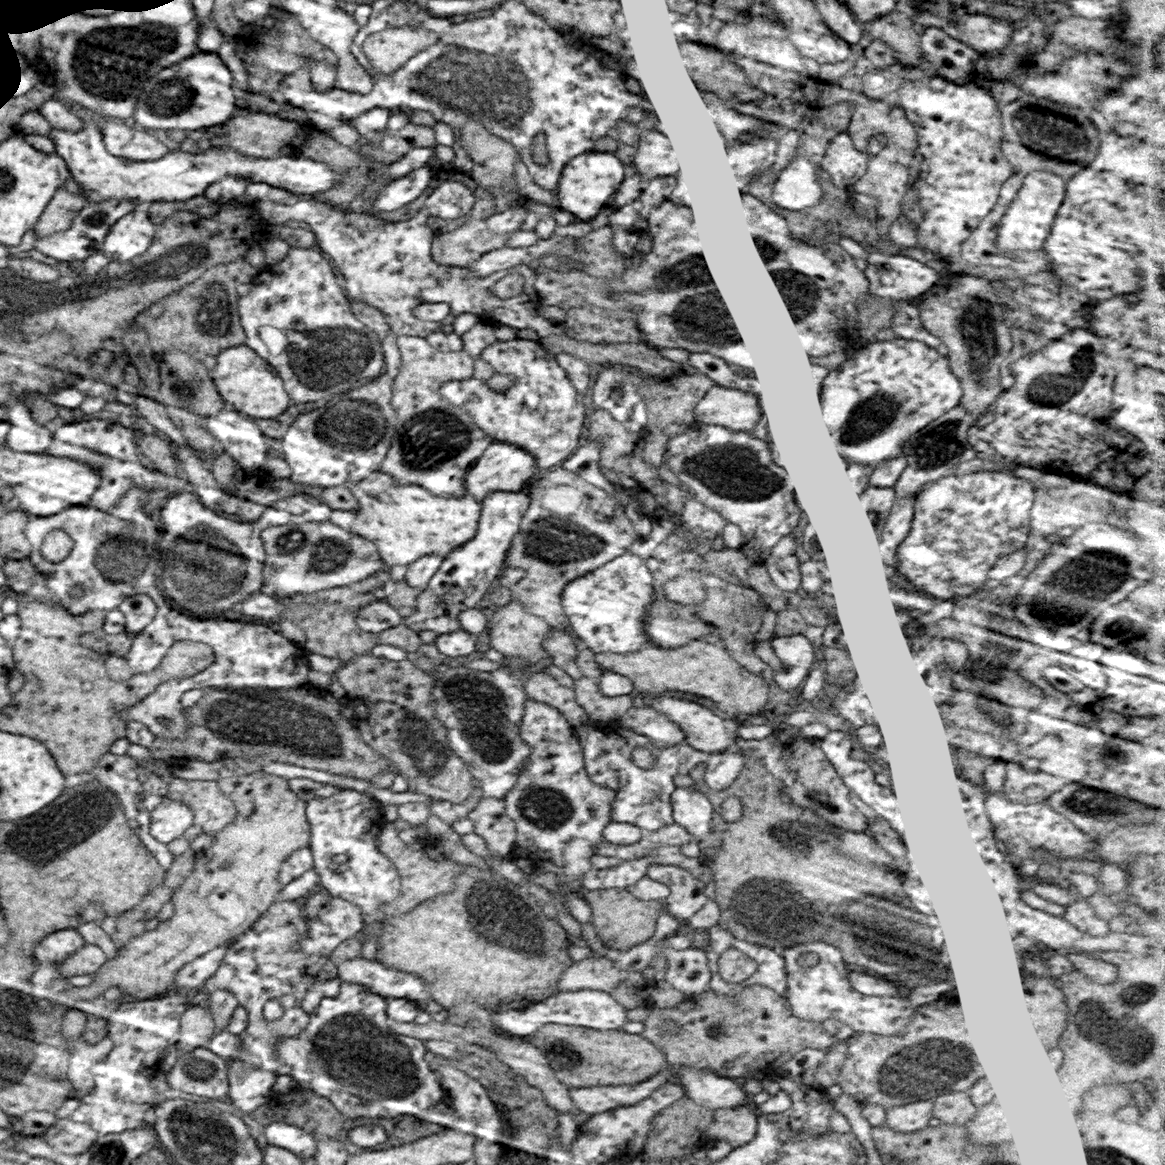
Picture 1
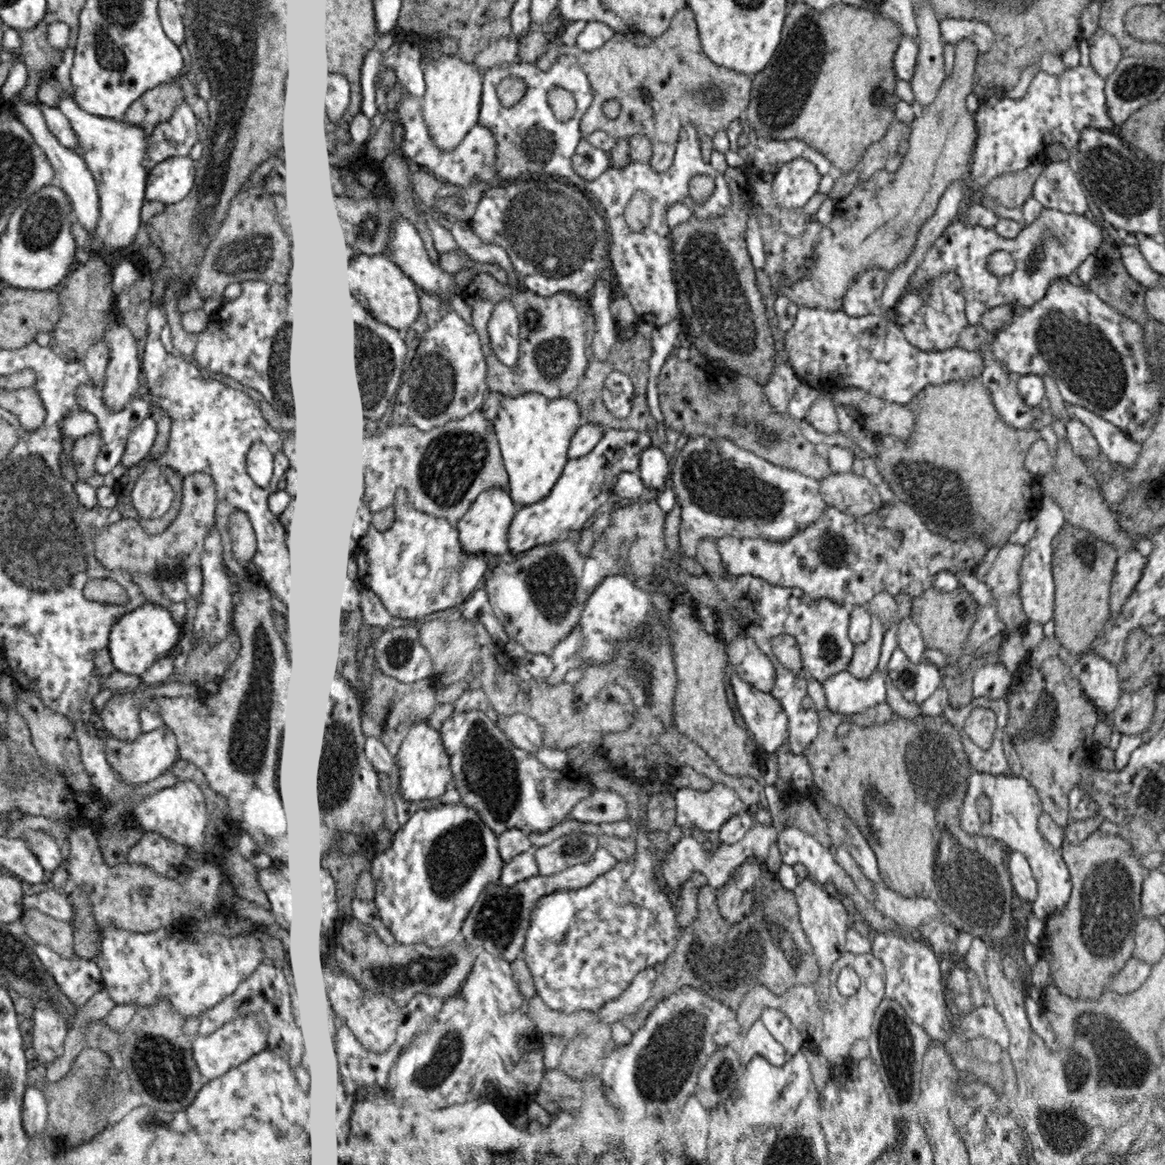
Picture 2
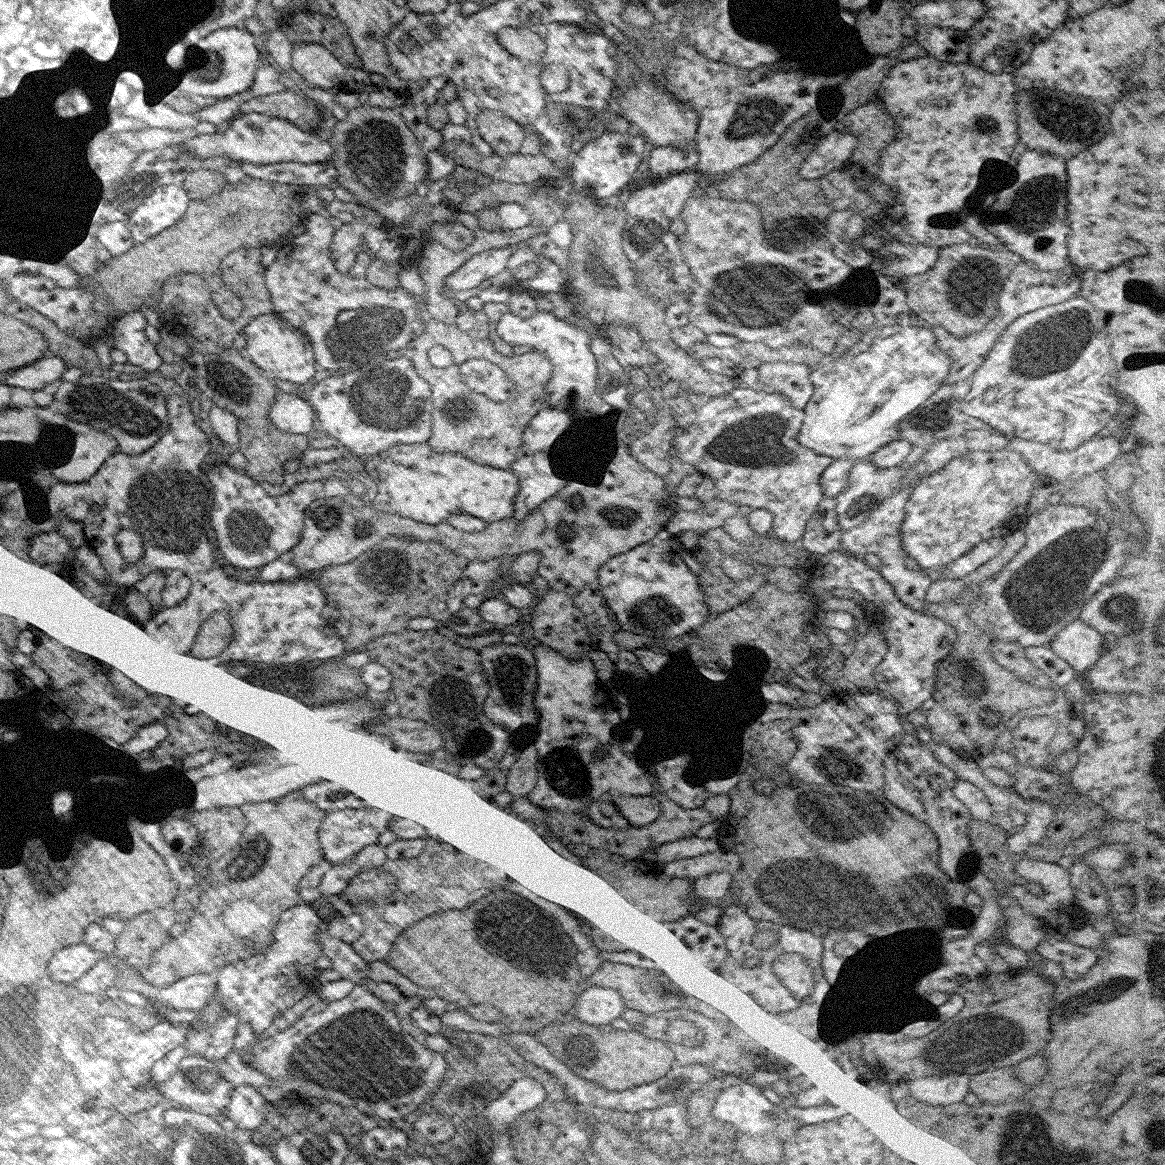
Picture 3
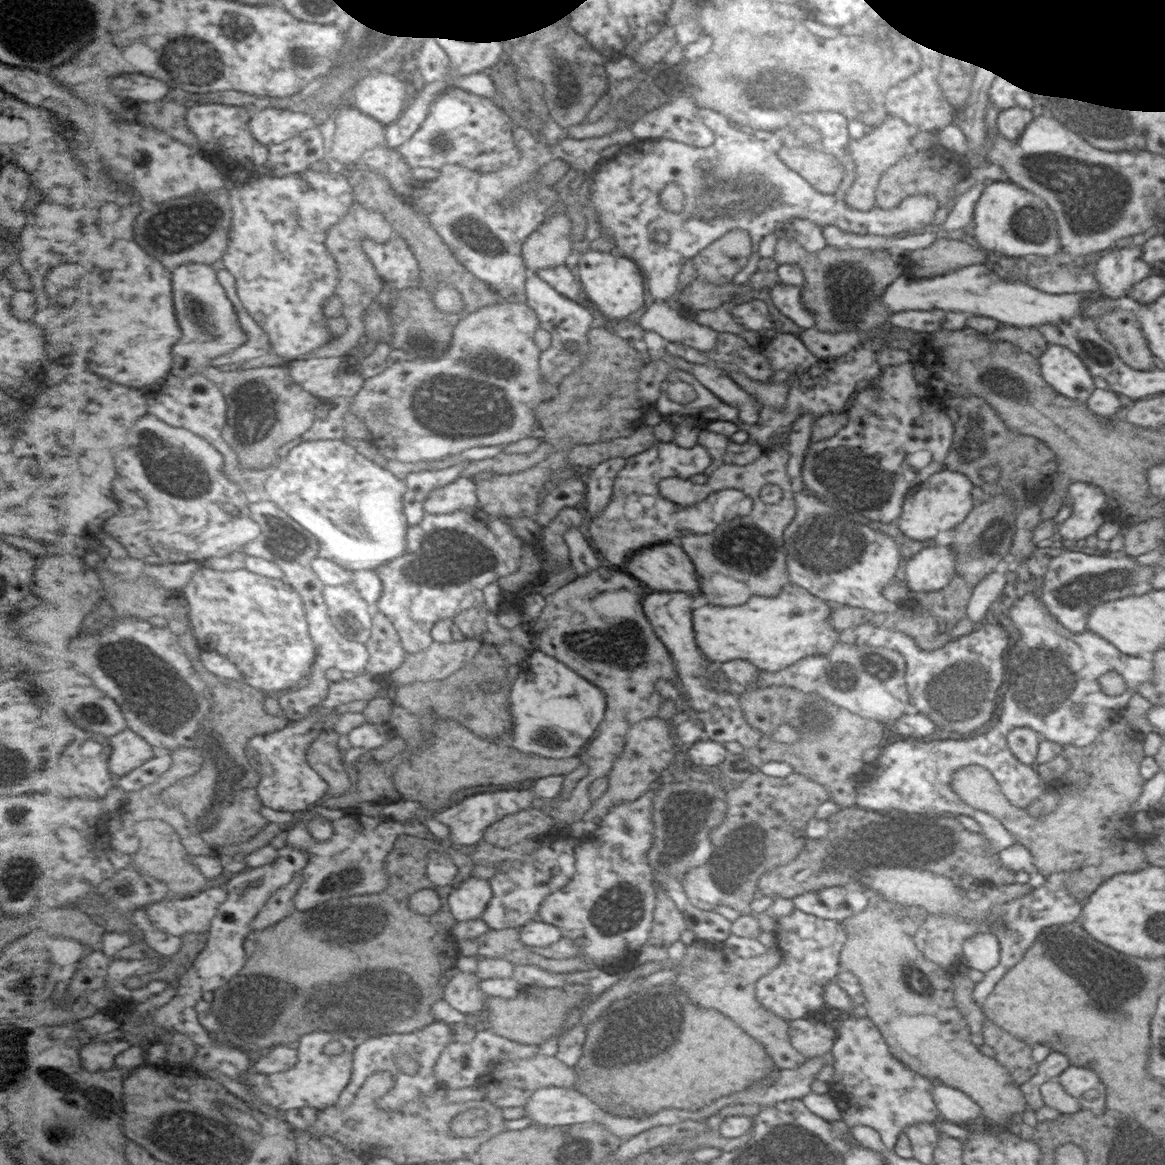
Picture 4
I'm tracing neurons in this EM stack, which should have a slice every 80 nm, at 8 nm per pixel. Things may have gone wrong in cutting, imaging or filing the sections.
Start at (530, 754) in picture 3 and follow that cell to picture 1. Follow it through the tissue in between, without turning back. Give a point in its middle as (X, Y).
(488, 817)

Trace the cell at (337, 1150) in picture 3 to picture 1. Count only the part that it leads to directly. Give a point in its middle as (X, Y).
(299, 1142)

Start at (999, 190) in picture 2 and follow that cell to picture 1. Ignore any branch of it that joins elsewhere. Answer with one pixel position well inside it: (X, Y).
(197, 1029)

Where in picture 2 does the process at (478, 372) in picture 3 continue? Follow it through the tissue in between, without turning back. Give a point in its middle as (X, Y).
(417, 564)

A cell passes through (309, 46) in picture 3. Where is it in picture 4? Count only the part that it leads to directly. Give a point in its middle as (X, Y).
(750, 189)

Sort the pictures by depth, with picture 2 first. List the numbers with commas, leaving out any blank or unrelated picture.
2, 1, 4, 3

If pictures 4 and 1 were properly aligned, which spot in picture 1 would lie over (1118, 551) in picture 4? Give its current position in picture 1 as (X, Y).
(61, 415)

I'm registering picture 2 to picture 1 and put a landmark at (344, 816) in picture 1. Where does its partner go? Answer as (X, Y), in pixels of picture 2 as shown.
(820, 348)

